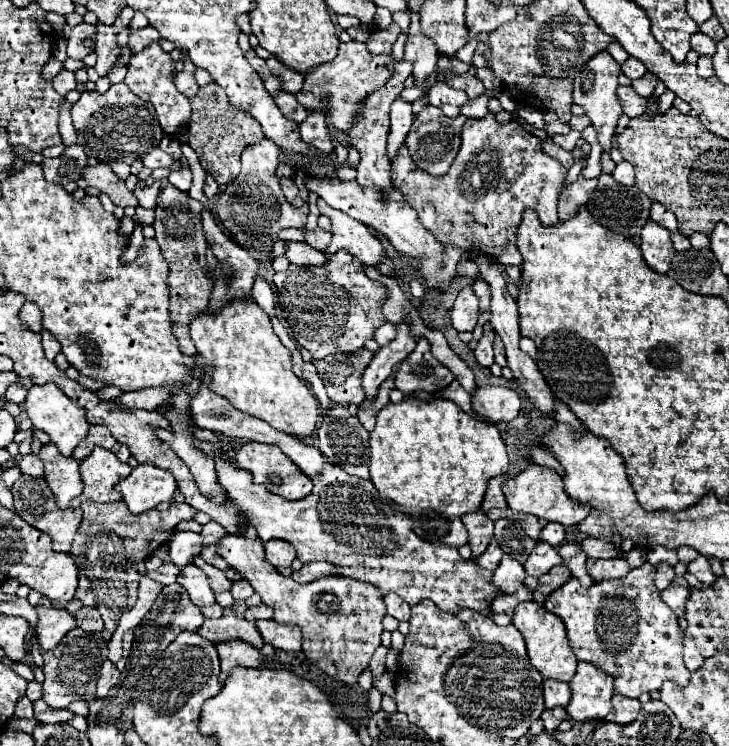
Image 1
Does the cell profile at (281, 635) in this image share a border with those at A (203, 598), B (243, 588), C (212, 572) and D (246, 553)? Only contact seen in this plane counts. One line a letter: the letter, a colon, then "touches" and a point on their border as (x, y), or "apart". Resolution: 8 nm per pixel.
A: apart
B: apart
C: apart
D: touches (292, 624)

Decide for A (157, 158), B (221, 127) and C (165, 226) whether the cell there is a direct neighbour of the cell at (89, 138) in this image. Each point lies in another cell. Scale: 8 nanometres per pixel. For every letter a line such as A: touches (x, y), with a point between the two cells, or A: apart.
A: touches (149, 151)
B: apart
C: apart

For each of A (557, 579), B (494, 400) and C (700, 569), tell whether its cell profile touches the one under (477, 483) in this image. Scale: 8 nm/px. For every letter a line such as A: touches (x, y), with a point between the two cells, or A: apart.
A: apart
B: touches (490, 422)
C: apart

